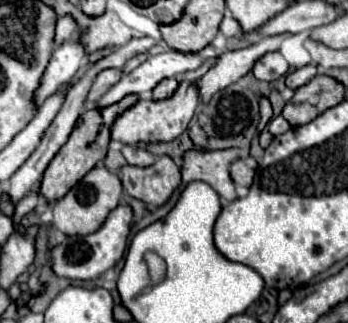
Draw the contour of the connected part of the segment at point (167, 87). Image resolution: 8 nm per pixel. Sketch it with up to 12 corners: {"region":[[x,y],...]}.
{"region":[[174,78],[162,80],[154,88],[154,100],[170,98],[178,88]]}

